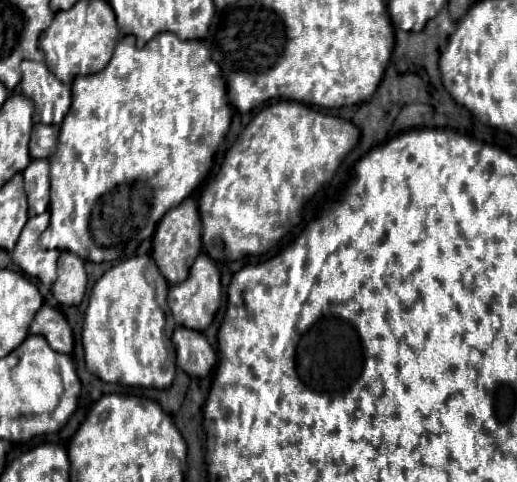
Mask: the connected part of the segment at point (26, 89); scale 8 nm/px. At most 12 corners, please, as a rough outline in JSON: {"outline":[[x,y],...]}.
{"outline":[[21,63],[21,95],[34,123],[61,125],[71,86],[45,63]]}

